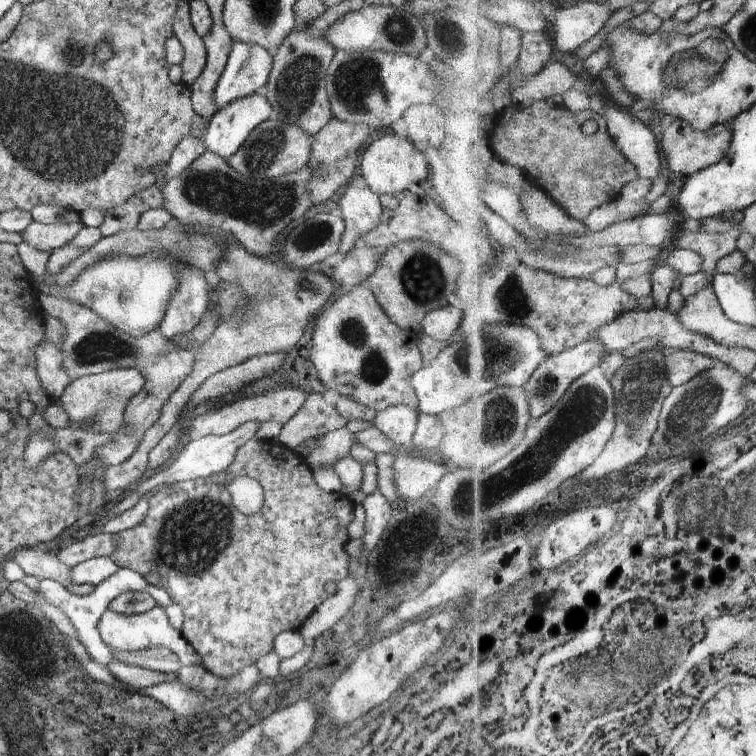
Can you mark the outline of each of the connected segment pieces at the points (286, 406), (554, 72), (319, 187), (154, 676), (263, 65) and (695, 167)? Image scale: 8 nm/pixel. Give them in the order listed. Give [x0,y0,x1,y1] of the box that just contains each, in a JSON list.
[[183,382,308,442],[510,61,576,108],[306,117,370,206],[107,661,177,690],[212,42,273,108],[662,119,734,178]]

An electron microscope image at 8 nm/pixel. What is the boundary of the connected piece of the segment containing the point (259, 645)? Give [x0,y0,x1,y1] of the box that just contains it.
[110,437,354,678]

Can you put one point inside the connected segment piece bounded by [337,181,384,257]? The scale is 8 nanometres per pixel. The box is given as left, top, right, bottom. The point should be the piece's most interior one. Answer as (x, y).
(360, 208)

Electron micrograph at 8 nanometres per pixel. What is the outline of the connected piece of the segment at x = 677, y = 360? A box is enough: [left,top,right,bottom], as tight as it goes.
[666,350,722,387]

